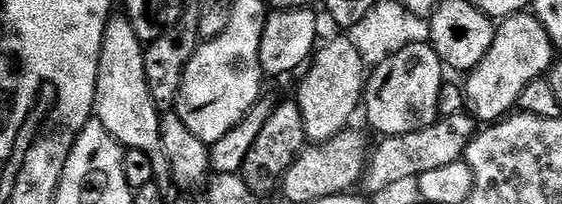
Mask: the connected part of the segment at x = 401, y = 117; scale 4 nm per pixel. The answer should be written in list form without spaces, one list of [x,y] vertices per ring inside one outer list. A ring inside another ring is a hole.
[[[425,41],[406,46],[375,65],[364,86],[362,108],[378,135],[402,136],[435,124],[439,119],[438,104],[444,87],[444,69],[435,48]]]

